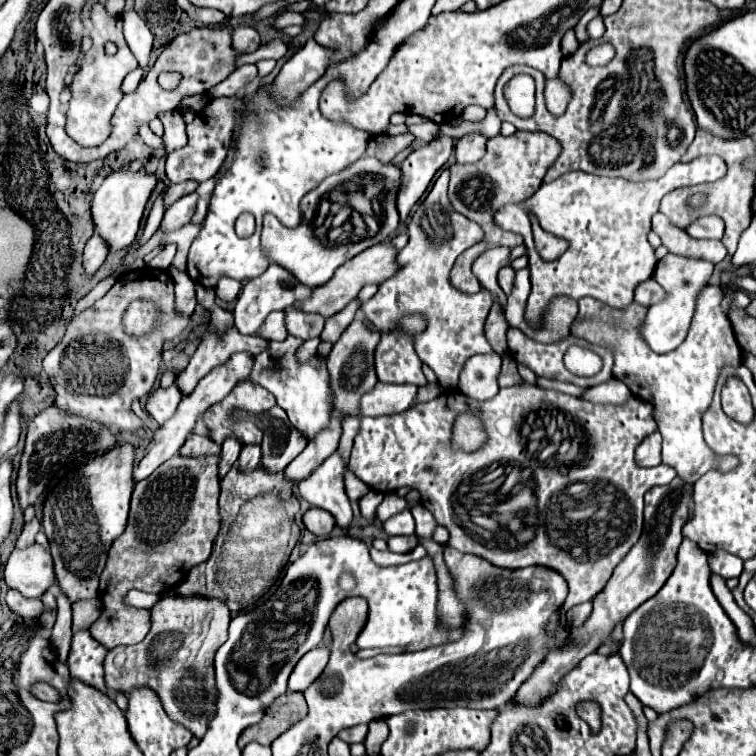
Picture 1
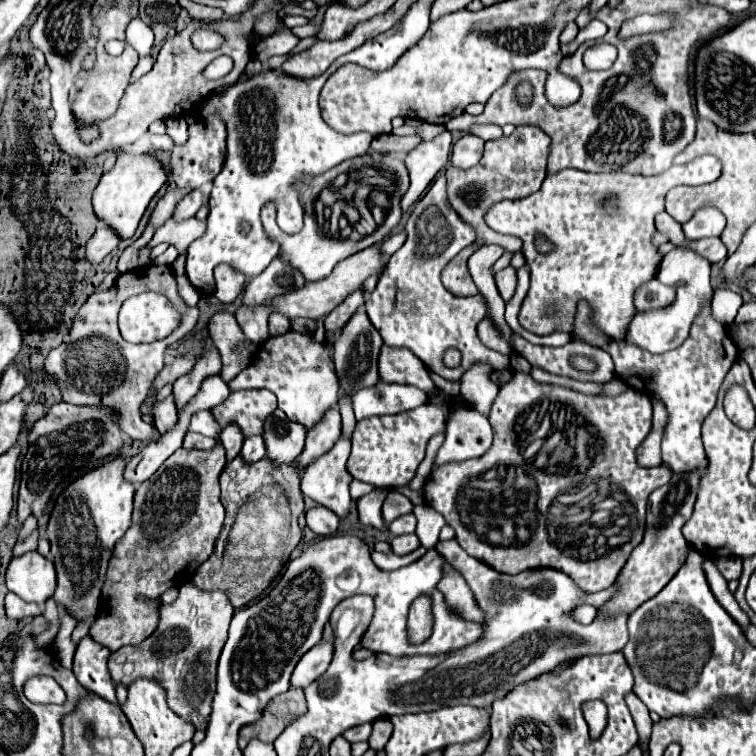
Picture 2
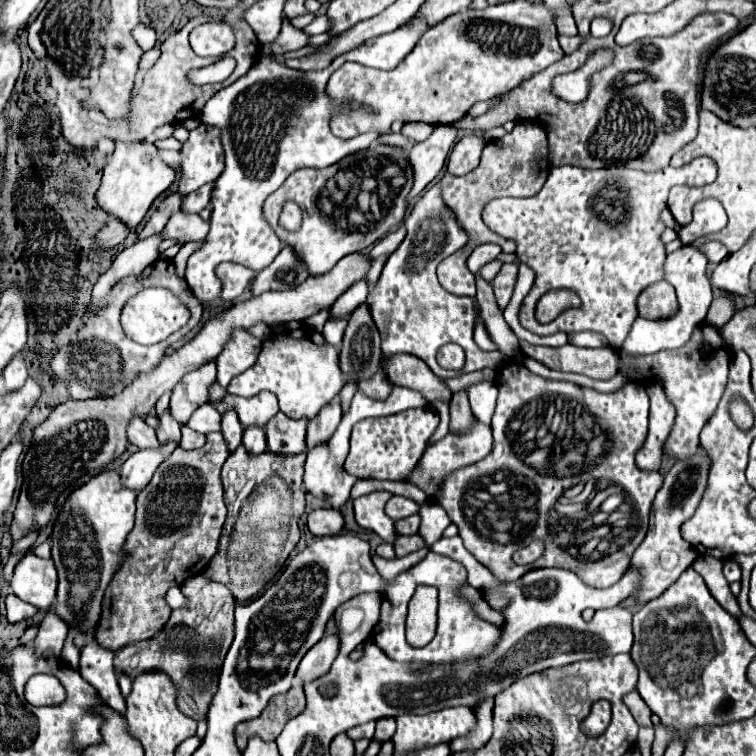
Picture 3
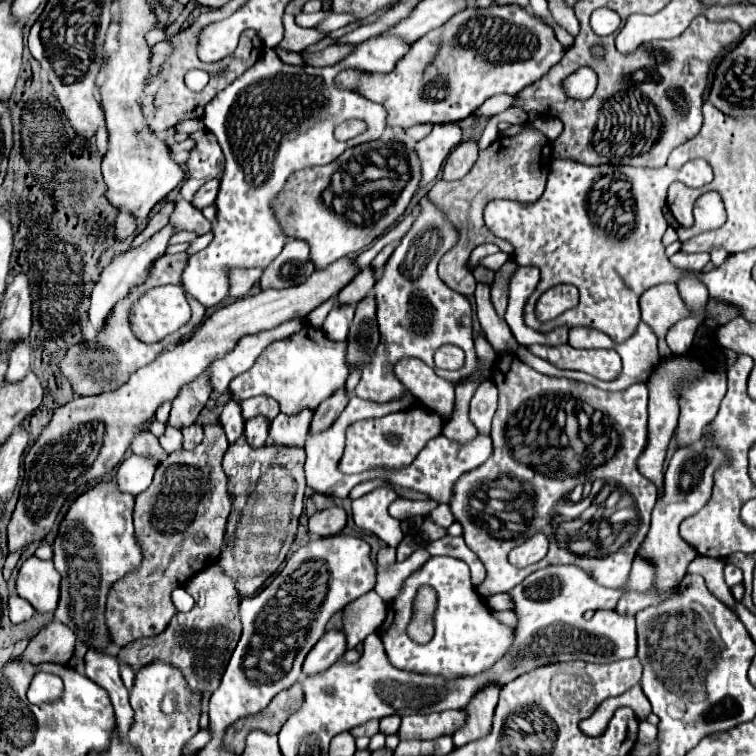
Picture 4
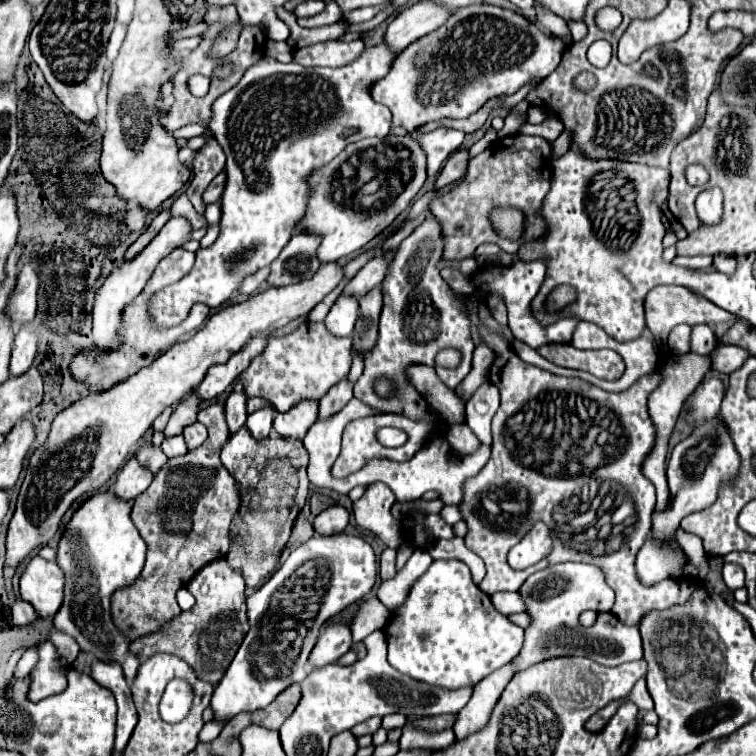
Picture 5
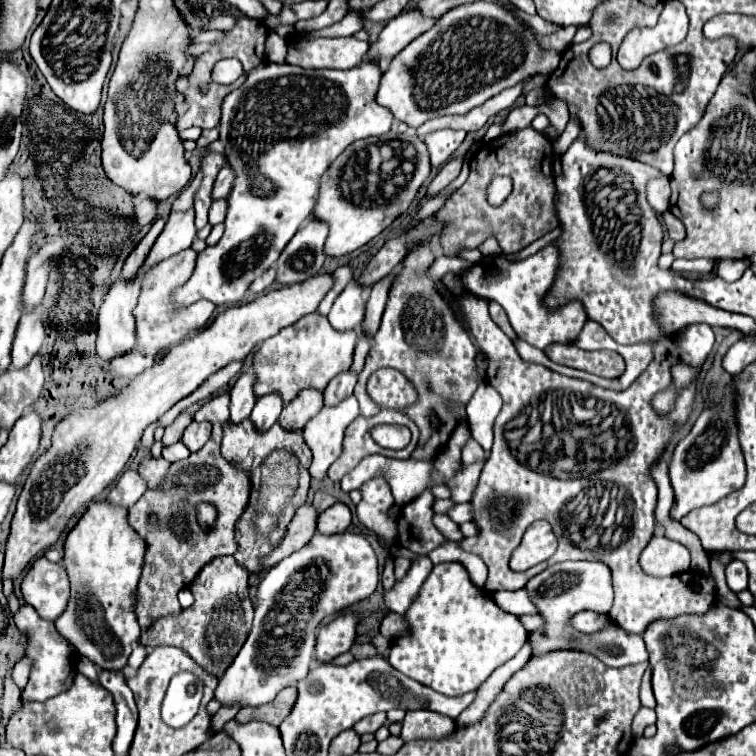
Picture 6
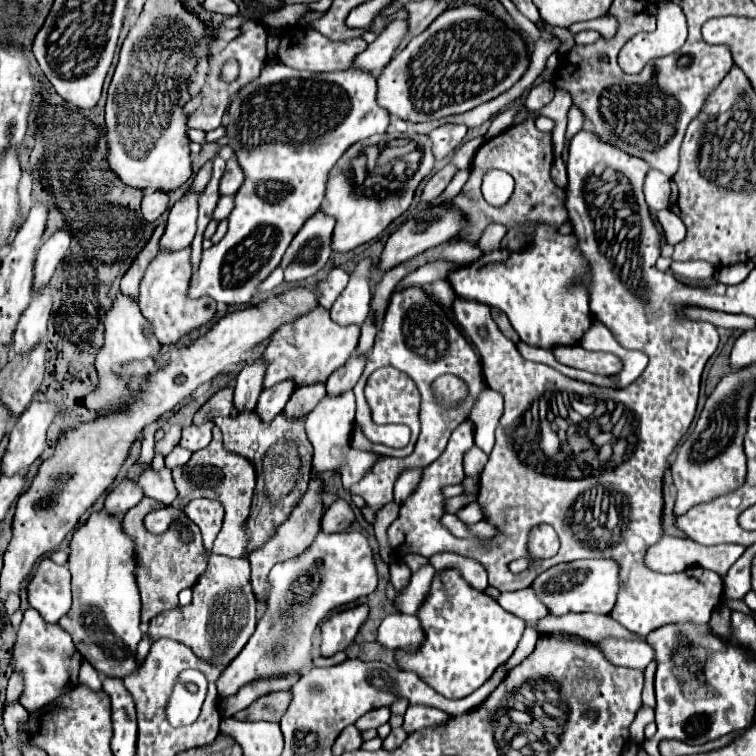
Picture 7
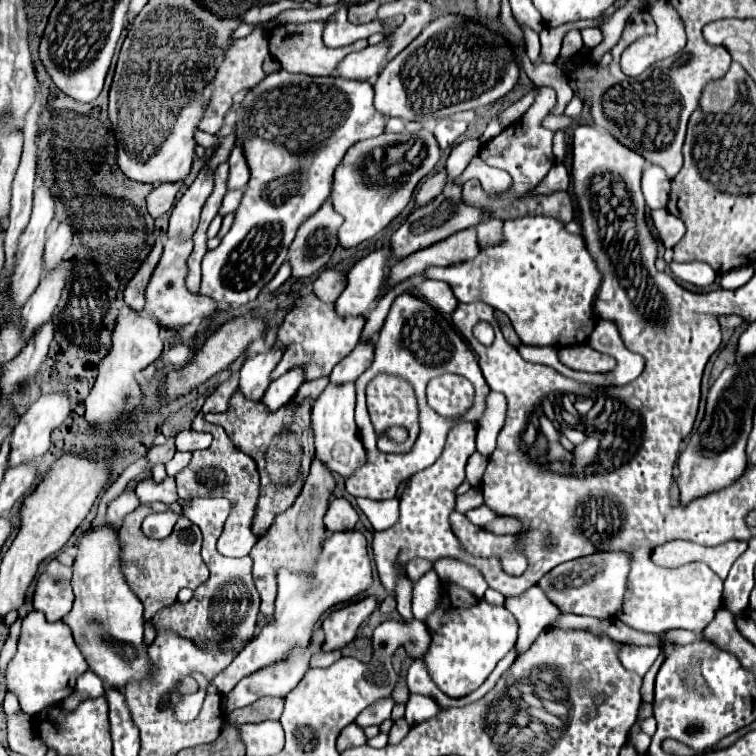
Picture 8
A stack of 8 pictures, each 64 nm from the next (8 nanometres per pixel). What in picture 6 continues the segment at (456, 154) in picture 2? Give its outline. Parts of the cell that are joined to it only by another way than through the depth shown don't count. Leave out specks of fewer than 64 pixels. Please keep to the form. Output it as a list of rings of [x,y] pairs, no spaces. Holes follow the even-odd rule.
[[[458,156],[458,158],[452,158],[438,174],[436,174],[436,178],[432,180],[432,184],[428,186],[428,194],[436,194],[436,192],[440,192],[444,186],[448,186],[458,174],[460,174],[460,168],[462,168],[462,156]]]

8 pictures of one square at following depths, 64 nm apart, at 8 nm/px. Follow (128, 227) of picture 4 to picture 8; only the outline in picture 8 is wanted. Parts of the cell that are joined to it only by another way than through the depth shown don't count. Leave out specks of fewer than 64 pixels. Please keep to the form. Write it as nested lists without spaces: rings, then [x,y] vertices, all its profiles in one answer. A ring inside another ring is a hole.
[[[180,182],[176,184],[160,184],[158,188],[154,188],[148,196],[146,196],[146,206],[148,206],[148,214],[152,218],[158,218],[162,214],[166,214],[172,206],[174,206],[174,196],[180,188]]]

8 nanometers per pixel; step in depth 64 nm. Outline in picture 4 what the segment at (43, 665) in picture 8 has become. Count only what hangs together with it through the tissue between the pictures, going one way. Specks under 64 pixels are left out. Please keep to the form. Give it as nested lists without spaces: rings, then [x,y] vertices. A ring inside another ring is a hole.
[[[12,594],[12,596],[8,598],[8,608],[10,608],[10,622],[12,622],[12,624],[20,624],[20,622],[32,618],[32,614],[36,612],[30,602],[22,600],[22,598],[16,596],[16,594]],[[38,672],[32,678],[26,696],[30,704],[46,704],[46,702],[56,702],[62,696],[62,690],[64,690],[64,684],[58,676]]]

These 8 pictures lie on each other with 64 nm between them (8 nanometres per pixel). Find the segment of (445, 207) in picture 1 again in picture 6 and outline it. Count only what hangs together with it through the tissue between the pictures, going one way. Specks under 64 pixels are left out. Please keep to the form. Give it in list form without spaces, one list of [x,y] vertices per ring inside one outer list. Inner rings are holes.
[[[426,238],[422,244],[412,246],[402,260],[402,268],[396,272],[392,288],[388,292],[380,330],[374,336],[374,346],[366,356],[366,366],[358,374],[358,384],[354,388],[354,396],[360,402],[362,414],[374,416],[378,414],[378,404],[366,392],[366,382],[372,372],[380,368],[394,368],[414,384],[418,400],[406,408],[406,414],[418,424],[420,442],[412,458],[436,456],[446,446],[456,428],[456,418],[450,410],[446,410],[444,402],[454,400],[468,404],[472,392],[478,388],[478,382],[472,382],[472,376],[476,372],[474,358],[478,350],[472,344],[472,338],[460,322],[456,310],[450,306],[448,298],[440,292],[438,284],[426,276],[426,270],[434,260],[436,254],[432,250],[430,238]]]

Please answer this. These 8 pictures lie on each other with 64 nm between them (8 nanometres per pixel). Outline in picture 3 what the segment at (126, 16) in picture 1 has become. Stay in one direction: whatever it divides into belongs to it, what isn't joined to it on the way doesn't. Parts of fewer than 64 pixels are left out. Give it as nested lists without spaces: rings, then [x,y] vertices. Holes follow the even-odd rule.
[[[138,24],[138,26],[132,30],[132,36],[134,36],[134,40],[138,42],[138,46],[140,46],[142,50],[152,49],[157,42],[156,32],[150,26],[146,26],[146,24]]]

